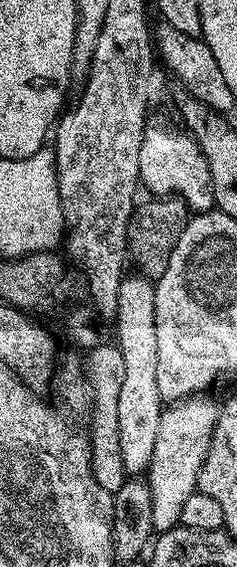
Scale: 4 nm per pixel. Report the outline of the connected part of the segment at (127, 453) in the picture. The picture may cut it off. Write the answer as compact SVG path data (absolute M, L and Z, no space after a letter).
M141 274L123 275L118 291L118 340L116 347L124 358L124 382L120 385L120 399L116 405L116 418L120 422L120 455L124 458L124 470L138 478L149 473L152 454L156 451L156 433L160 430L160 418L164 401L156 379L156 314L154 313L154 284Z

